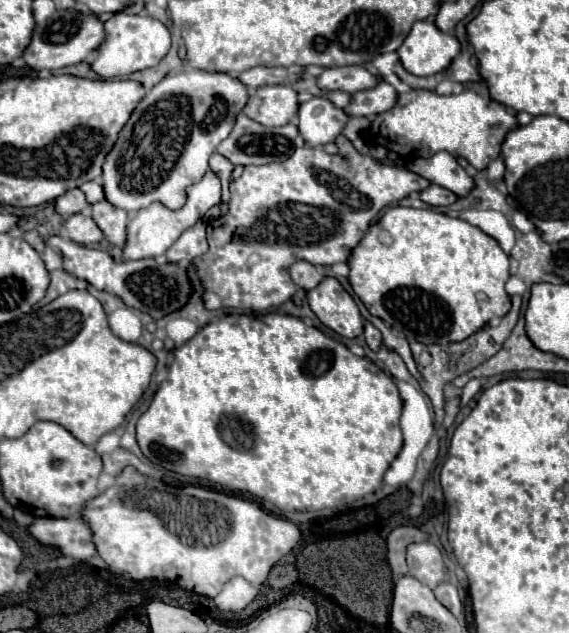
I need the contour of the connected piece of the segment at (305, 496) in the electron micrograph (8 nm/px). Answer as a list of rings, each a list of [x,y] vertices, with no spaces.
[[[279,312],[260,316],[228,314],[221,317],[219,321],[207,323],[205,327],[199,329],[199,333],[193,339],[189,339],[189,343],[175,349],[175,357],[173,357],[173,363],[169,365],[167,379],[159,385],[149,409],[137,421],[137,443],[141,447],[141,453],[149,461],[169,471],[201,477],[237,491],[247,491],[255,497],[269,501],[269,507],[277,509],[271,511],[295,523],[305,524],[310,520],[311,522],[327,520],[339,515],[349,507],[349,501],[350,510],[365,507],[366,498],[369,500],[369,495],[372,495],[381,485],[385,469],[397,457],[403,445],[403,435],[399,427],[401,405],[403,403],[401,403],[395,381],[387,377],[381,367],[377,367],[373,361],[365,357],[353,355],[345,345],[337,343],[335,339],[331,339],[329,335],[321,333],[321,330],[315,327],[307,327],[297,317],[291,317],[291,315],[287,317]]]

